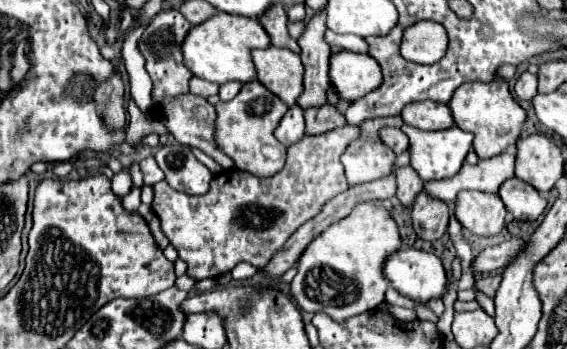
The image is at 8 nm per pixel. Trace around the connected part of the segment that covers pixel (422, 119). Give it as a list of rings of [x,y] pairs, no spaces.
[[[430,100],[408,104],[401,117],[405,124],[418,130],[446,130],[454,126],[454,118],[448,106]]]

